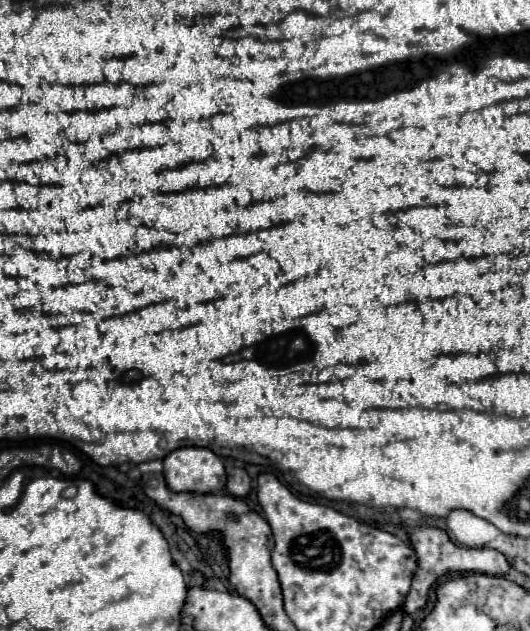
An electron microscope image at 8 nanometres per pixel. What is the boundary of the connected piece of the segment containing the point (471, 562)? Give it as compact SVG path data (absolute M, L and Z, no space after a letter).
M432 526L410 528L408 530L408 540L410 540L410 546L414 548L414 552L416 552L418 568L414 572L410 592L408 592L408 596L402 604L402 610L406 614L412 614L412 612L420 610L428 600L428 590L432 588L432 584L450 570L454 570L454 572L484 572L484 574L500 574L500 576L510 572L510 564L508 564L508 560L502 552L498 552L494 548L464 548L464 546L458 546L448 538L446 530L440 530L440 528L432 528Z

